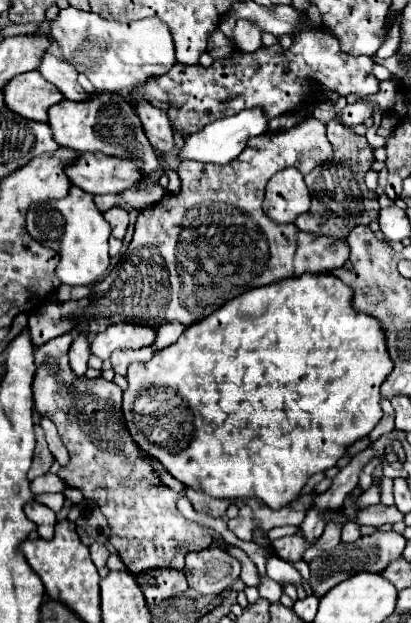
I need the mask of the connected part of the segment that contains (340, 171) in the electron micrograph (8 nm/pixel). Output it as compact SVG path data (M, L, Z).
M330 120L326 124L328 138L334 146L334 158L330 164L318 166L308 176L304 176L306 186L312 194L312 206L308 216L296 218L296 226L304 232L316 234L316 236L330 236L344 240L350 230L358 224L370 224L378 216L378 200L374 196L366 196L368 188L364 186L364 174L370 170L374 156L372 146L364 136L354 134L352 130L338 124L338 120Z

